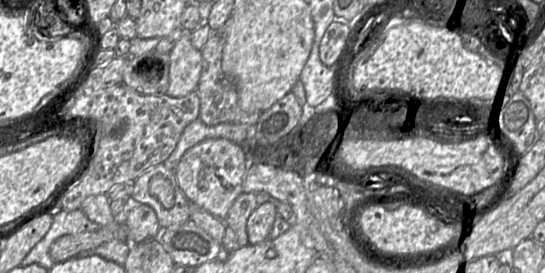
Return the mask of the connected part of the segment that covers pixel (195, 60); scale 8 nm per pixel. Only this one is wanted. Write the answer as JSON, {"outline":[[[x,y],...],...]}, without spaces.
{"outline":[[[184,31],[169,53],[169,84],[166,94],[179,98],[196,90],[201,69],[201,51],[191,42],[191,32]]]}

